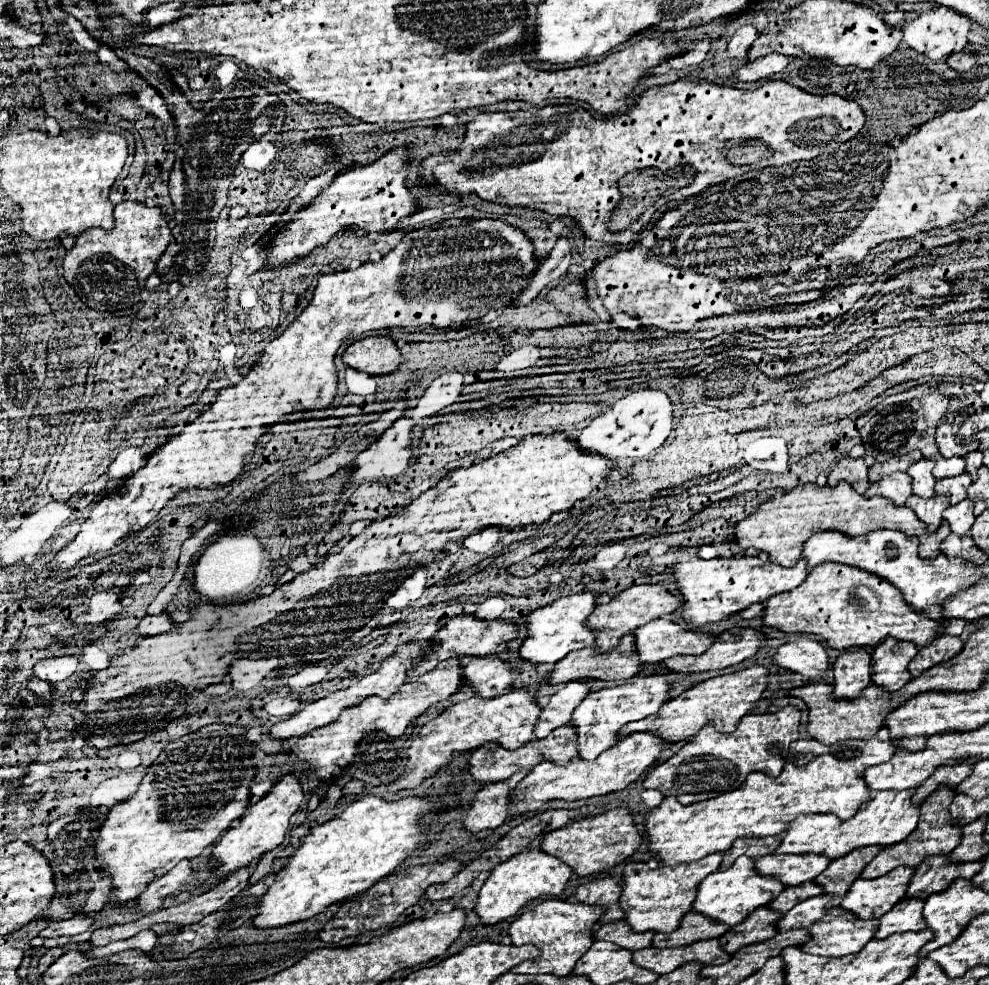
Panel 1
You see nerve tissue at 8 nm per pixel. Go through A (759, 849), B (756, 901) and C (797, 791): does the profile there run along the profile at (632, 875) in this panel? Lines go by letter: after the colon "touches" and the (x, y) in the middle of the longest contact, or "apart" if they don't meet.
A: touches (721, 860)
B: touches (699, 884)
C: touches (692, 861)

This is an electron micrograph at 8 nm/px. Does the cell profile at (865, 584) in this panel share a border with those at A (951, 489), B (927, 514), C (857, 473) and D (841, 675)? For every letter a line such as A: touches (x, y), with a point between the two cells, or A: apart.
A: apart
B: apart
C: apart
D: touches (853, 648)

